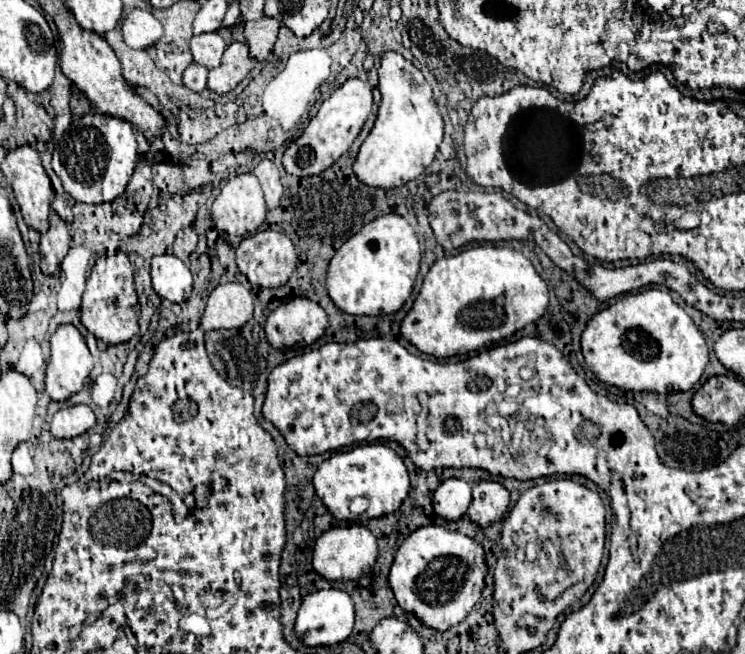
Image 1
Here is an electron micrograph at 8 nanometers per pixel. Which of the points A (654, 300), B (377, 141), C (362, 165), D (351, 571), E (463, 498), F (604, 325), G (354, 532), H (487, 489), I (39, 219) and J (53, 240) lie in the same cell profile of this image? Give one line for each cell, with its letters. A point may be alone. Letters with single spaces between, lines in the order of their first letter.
A F
B C
D G
E
H
I
J

